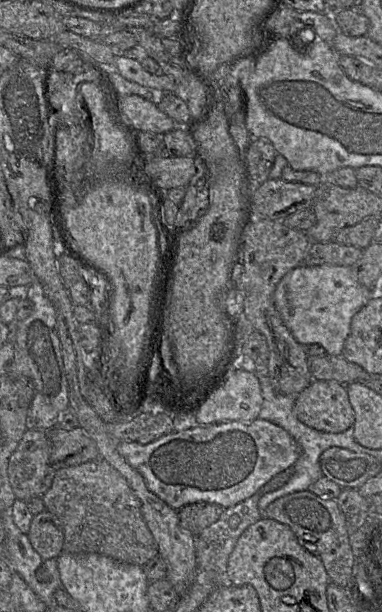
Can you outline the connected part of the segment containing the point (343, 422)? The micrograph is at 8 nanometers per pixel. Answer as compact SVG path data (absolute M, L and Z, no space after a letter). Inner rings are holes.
M312 380L297 395L294 414L305 425L328 433L341 433L355 422L347 385L335 380Z

